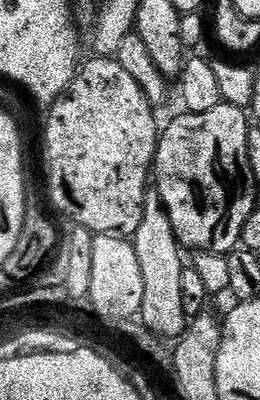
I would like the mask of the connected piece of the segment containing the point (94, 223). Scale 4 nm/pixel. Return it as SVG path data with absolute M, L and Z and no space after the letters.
M100 58L104 60L92 60L83 65L77 71L76 76L72 80L72 84L68 87L68 91L64 93L63 96L60 97L59 100L56 101L55 104L51 105L47 109L48 112L48 121L44 124L44 144L48 147L48 192L52 195L52 204L54 207L57 208L60 212L65 212L66 215L69 216L70 219L73 220L73 225L87 228L89 232L93 234L119 234L125 238L132 238L135 237L136 231L138 230L138 226L142 226L142 214L144 213L144 199L146 199L150 195L150 177L153 175L154 172L154 165L156 162L156 148L160 145L160 133L162 131L161 125L156 125L156 112L157 109L148 101L146 98L146 94L142 90L142 86L138 86L138 82L134 82L134 78L130 78L130 74L127 70L122 70L122 66L119 62L116 61L114 58Z

